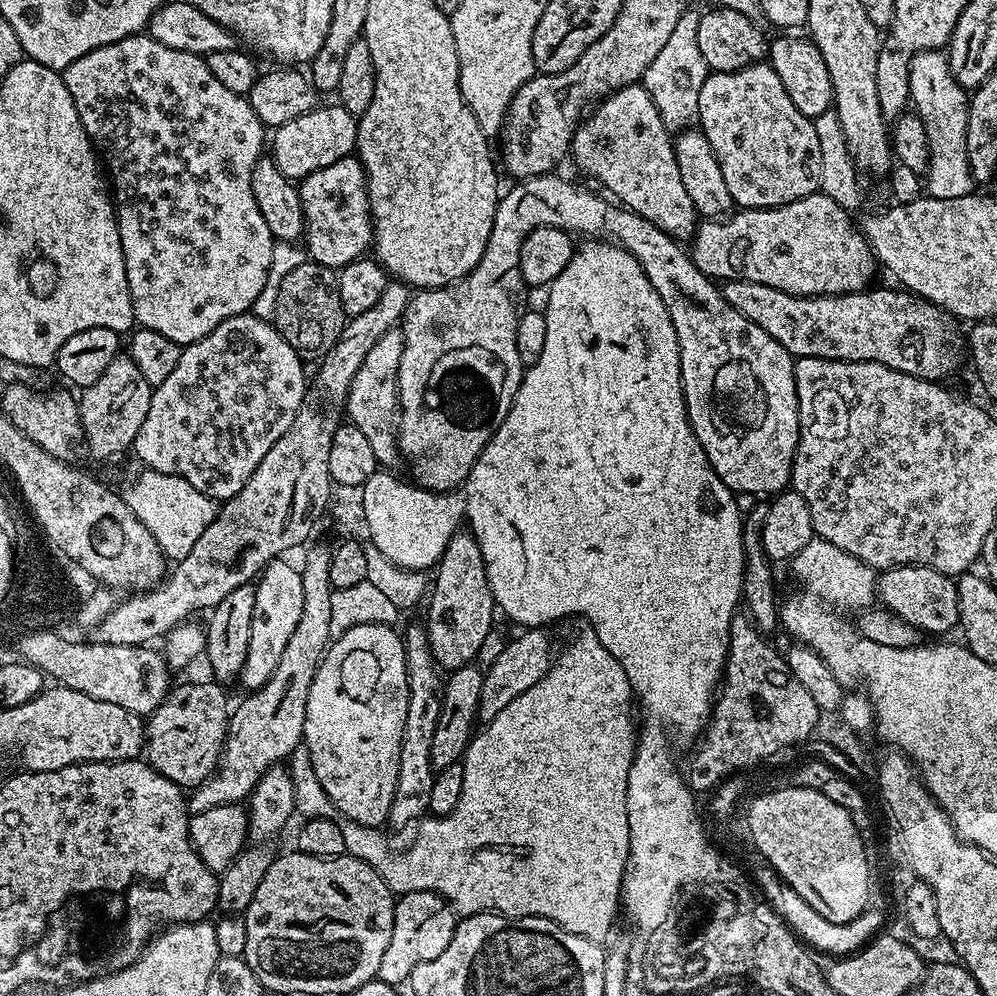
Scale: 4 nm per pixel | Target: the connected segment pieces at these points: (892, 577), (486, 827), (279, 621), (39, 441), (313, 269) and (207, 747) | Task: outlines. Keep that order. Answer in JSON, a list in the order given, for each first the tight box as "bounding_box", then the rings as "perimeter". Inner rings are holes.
[{"bounding_box":[878,566,960,632],"perimeter":[[[897,566],[887,569],[879,577],[878,596],[883,607],[893,616],[901,616],[921,631],[948,632],[960,623],[960,599],[956,580],[933,568]]]},{"bounding_box":[428,630,638,942],"perimeter":[[[585,630],[585,632],[584,632],[584,633],[582,633],[582,634],[581,634],[581,636],[580,636],[580,637],[578,637],[578,638],[577,638],[577,640],[576,640],[576,641],[574,641],[574,642],[573,642],[573,644],[572,644],[572,645],[570,645],[570,646],[569,646],[569,648],[568,648],[568,653],[566,653],[566,654],[565,654],[565,656],[564,656],[564,657],[562,657],[562,658],[561,658],[561,660],[560,660],[560,664],[556,664],[556,663],[553,663],[553,664],[552,664],[552,665],[551,665],[551,667],[549,667],[549,669],[548,669],[548,673],[546,673],[546,675],[544,675],[544,677],[542,677],[542,679],[541,679],[541,680],[540,680],[540,681],[538,681],[538,682],[537,682],[537,683],[536,683],[536,684],[535,684],[535,685],[534,685],[534,686],[530,686],[530,690],[526,690],[526,691],[525,691],[525,692],[524,692],[524,693],[523,693],[523,694],[522,694],[522,695],[520,695],[520,696],[519,696],[519,697],[518,697],[518,698],[514,698],[514,702],[510,702],[510,706],[506,706],[506,710],[502,710],[502,714],[498,714],[498,718],[494,718],[494,719],[493,719],[493,720],[490,720],[490,721],[487,721],[487,723],[485,723],[485,724],[484,724],[484,725],[483,725],[483,727],[484,727],[484,729],[482,729],[482,730],[481,730],[481,732],[480,732],[480,729],[479,729],[479,731],[477,731],[477,732],[476,732],[476,733],[475,733],[475,735],[473,735],[473,736],[472,736],[472,738],[471,738],[471,739],[470,739],[470,740],[469,740],[469,742],[468,742],[468,746],[467,746],[467,749],[466,749],[466,751],[465,751],[465,753],[464,753],[464,755],[463,755],[463,757],[462,757],[462,763],[463,763],[463,766],[464,766],[464,777],[463,777],[463,778],[462,778],[462,798],[458,798],[458,806],[454,806],[454,810],[453,810],[453,811],[452,811],[452,813],[451,813],[451,814],[450,814],[450,815],[449,815],[449,816],[448,816],[448,836],[440,836],[440,858],[436,858],[436,860],[432,860],[432,868],[434,868],[434,870],[432,870],[432,882],[430,882],[430,886],[428,886],[428,892],[435,892],[435,893],[436,893],[436,895],[437,895],[437,896],[439,896],[439,897],[440,897],[440,899],[441,899],[441,900],[443,900],[443,901],[445,901],[445,902],[447,902],[447,903],[448,903],[448,904],[449,904],[449,905],[451,905],[451,907],[452,907],[452,908],[453,908],[453,909],[455,909],[455,911],[456,911],[456,912],[457,912],[457,913],[459,913],[459,915],[460,915],[460,916],[461,916],[461,917],[466,917],[466,916],[472,916],[472,915],[474,915],[474,913],[476,913],[476,912],[494,912],[494,913],[497,913],[497,914],[499,914],[499,915],[502,915],[502,916],[507,916],[507,917],[509,917],[509,918],[519,918],[519,917],[522,917],[522,916],[541,916],[541,917],[542,917],[542,918],[550,918],[550,919],[551,919],[551,920],[553,920],[553,921],[554,921],[554,923],[556,923],[556,924],[561,924],[561,925],[562,925],[562,926],[563,926],[563,927],[564,927],[564,929],[566,929],[566,930],[567,930],[567,931],[568,931],[568,932],[573,932],[573,933],[574,933],[574,934],[578,934],[578,935],[579,935],[579,936],[581,936],[581,937],[582,937],[582,938],[586,938],[586,939],[587,939],[587,940],[595,940],[595,941],[597,941],[597,942],[604,942],[604,939],[606,939],[606,938],[607,938],[607,936],[608,936],[608,935],[610,935],[610,934],[611,934],[611,932],[612,932],[612,923],[614,923],[614,922],[615,922],[615,920],[616,920],[616,912],[617,912],[617,916],[618,916],[618,909],[619,909],[619,908],[620,908],[620,907],[621,907],[621,904],[622,904],[622,889],[623,889],[623,887],[624,887],[624,867],[626,867],[626,866],[627,866],[627,864],[628,864],[628,851],[629,851],[629,850],[630,850],[630,826],[629,826],[629,825],[628,825],[628,815],[627,815],[627,814],[626,814],[626,790],[627,790],[627,789],[628,789],[628,775],[629,775],[629,774],[630,774],[630,766],[631,766],[631,765],[632,765],[632,756],[633,756],[633,755],[634,755],[634,754],[635,754],[635,753],[636,753],[636,742],[637,742],[637,739],[638,739],[638,732],[637,732],[637,729],[636,729],[636,728],[635,728],[635,727],[634,727],[634,728],[633,728],[633,729],[632,729],[632,704],[633,704],[633,708],[634,708],[634,693],[633,693],[633,690],[632,690],[632,687],[631,687],[631,686],[630,686],[630,682],[629,682],[629,681],[628,681],[628,679],[627,679],[627,678],[626,678],[626,670],[622,670],[622,666],[621,666],[621,665],[620,665],[620,660],[619,660],[619,659],[618,659],[618,658],[614,658],[614,654],[610,654],[610,650],[606,650],[606,646],[602,646],[602,642],[601,642],[601,641],[600,641],[600,639],[598,639],[598,638],[597,638],[597,636],[596,636],[596,633],[595,633],[595,632],[593,632],[593,631],[591,631],[591,630]]]},{"bounding_box":[242,558,302,690],"perimeter":[[[284,558],[269,561],[254,584],[256,597],[250,626],[250,646],[242,673],[242,680],[252,690],[267,682],[274,666],[278,666],[278,658],[282,658],[282,650],[286,648],[286,642],[290,640],[290,634],[294,634],[294,626],[302,616],[302,578],[298,568],[286,561]]]},{"bounding_box":[2,384,86,457],"perimeter":[[[12,384],[4,392],[2,411],[14,427],[30,438],[30,442],[51,456],[63,457],[63,452],[74,451],[76,444],[84,440],[86,428],[80,418],[80,406],[77,397],[68,392],[39,392],[28,384]]]},{"bounding_box":[271,262,345,361],"perimeter":[[[305,262],[282,278],[271,323],[280,337],[305,361],[317,361],[324,350],[335,342],[345,321],[338,276],[333,269]]]},{"bounding_box":[146,683,230,790],"perimeter":[[[211,683],[173,687],[146,724],[147,763],[184,790],[195,789],[217,771],[226,747],[230,704],[228,708],[225,689]]]}]

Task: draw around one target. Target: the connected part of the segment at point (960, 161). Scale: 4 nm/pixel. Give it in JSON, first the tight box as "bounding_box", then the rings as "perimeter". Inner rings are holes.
{"bounding_box":[909,50,973,200],"perimeter":[[[920,50],[911,57],[909,66],[909,94],[911,103],[917,116],[921,116],[926,126],[926,138],[928,139],[928,179],[927,195],[934,200],[946,198],[962,198],[973,191],[970,162],[966,154],[966,126],[969,106],[969,93],[952,76],[945,53],[940,50]]]}

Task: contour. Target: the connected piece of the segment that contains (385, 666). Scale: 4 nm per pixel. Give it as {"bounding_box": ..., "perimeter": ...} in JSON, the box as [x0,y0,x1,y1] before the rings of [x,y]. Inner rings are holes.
{"bounding_box":[303,624,408,828],"perimeter":[[[363,624],[346,630],[329,643],[306,698],[303,747],[314,762],[322,790],[345,820],[380,828],[390,814],[398,779],[399,747],[408,713],[407,654],[401,633],[387,624]]]}

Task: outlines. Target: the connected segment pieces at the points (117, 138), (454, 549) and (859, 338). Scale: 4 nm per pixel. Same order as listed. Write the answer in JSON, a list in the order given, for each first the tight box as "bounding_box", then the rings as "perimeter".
[{"bounding_box":[62,34,274,346],"perimeter":[[[147,34],[128,36],[124,40],[96,48],[90,54],[75,60],[69,68],[63,69],[62,75],[66,90],[70,90],[70,98],[74,98],[74,106],[86,134],[102,153],[102,160],[114,189],[116,225],[120,231],[126,282],[132,299],[135,323],[141,328],[158,330],[158,334],[166,334],[166,338],[178,342],[181,346],[187,346],[210,334],[210,330],[214,330],[226,318],[245,315],[245,312],[251,309],[254,298],[262,294],[262,286],[266,286],[274,243],[270,226],[266,226],[266,218],[262,218],[262,210],[258,208],[258,202],[254,202],[252,189],[252,171],[262,154],[260,146],[266,142],[266,128],[252,113],[247,99],[226,90],[226,86],[222,86],[222,82],[218,82],[218,78],[210,74],[203,55],[162,46],[162,42],[153,40]]]},{"bounding_box":[426,530,494,669],"perimeter":[[[460,530],[450,538],[436,574],[432,605],[428,608],[428,624],[426,623],[428,648],[441,669],[467,668],[475,661],[472,659],[479,654],[480,647],[492,628],[492,612],[494,613],[484,558],[478,542],[471,534]]]},{"bounding_box":[722,278,966,382],"perimeter":[[[739,278],[733,279],[733,284],[723,285],[722,291],[724,297],[728,299],[732,305],[742,314],[746,314],[746,318],[750,318],[758,326],[762,326],[762,330],[766,330],[766,334],[770,334],[770,338],[774,338],[781,346],[790,353],[794,358],[801,356],[813,356],[814,358],[822,358],[823,360],[866,360],[868,362],[878,362],[887,368],[894,368],[899,372],[906,372],[911,376],[917,376],[923,380],[933,382],[944,382],[951,372],[956,372],[960,368],[960,363],[965,363],[966,360],[966,336],[960,333],[961,325],[943,308],[928,303],[927,300],[915,295],[909,294],[907,291],[899,290],[900,292],[887,292],[886,289],[880,288],[877,292],[873,290],[865,290],[863,292],[849,292],[846,296],[814,296],[811,298],[801,298],[791,296],[782,290],[774,290],[765,284],[752,284],[748,280]]]}]

